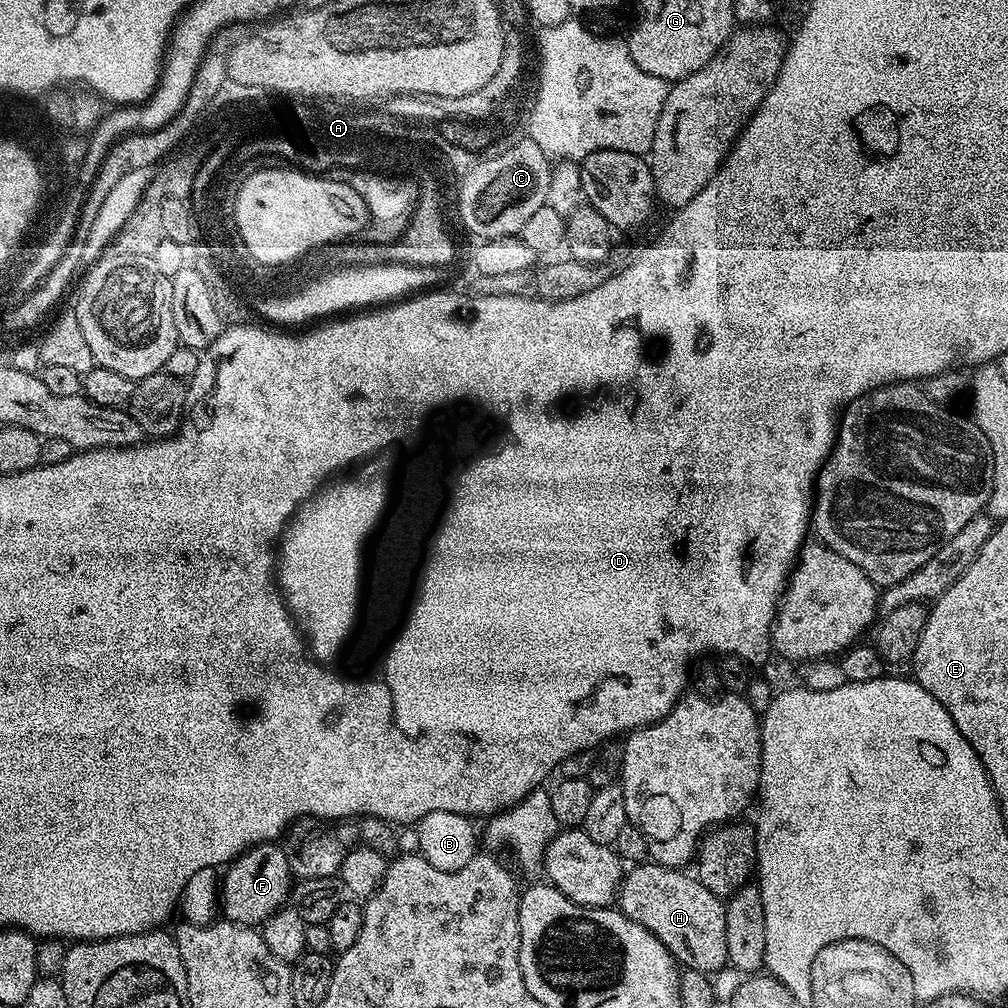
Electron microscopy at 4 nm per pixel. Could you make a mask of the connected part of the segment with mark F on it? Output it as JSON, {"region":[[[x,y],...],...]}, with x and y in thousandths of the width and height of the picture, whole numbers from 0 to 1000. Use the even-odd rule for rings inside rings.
{"region":[[[274,835],[253,837],[221,862],[217,878],[217,900],[221,912],[229,917],[261,918],[277,901],[287,896],[286,884],[289,881],[292,881],[292,870],[281,840]]]}

